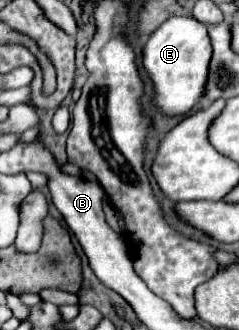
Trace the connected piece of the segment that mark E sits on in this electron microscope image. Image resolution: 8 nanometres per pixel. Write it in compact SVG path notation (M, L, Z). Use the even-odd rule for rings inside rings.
M173 16L165 20L147 40L143 48L143 66L155 82L155 104L169 116L193 110L203 98L205 76L211 60L211 42L205 24L193 16Z

